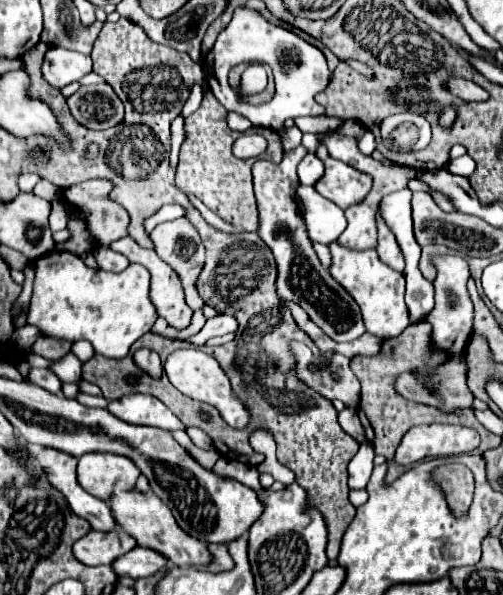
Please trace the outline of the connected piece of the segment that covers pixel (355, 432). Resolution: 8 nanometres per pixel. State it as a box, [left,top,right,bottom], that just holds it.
[339,409,367,443]

